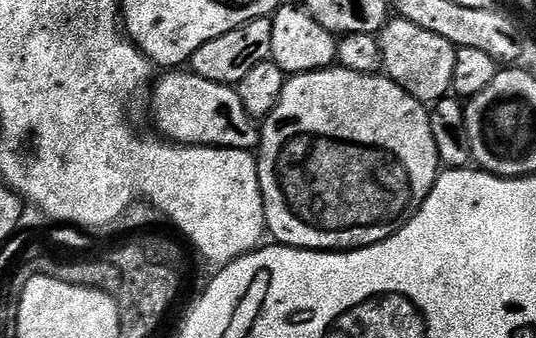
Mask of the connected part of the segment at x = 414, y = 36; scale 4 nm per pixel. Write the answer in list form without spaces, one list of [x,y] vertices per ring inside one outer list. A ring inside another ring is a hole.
[[[390,19],[382,26],[382,32],[377,34],[376,42],[385,76],[396,82],[411,97],[423,103],[433,103],[441,101],[451,92],[450,71],[456,49],[448,43],[448,39],[432,35],[432,31],[416,27],[416,23]]]

